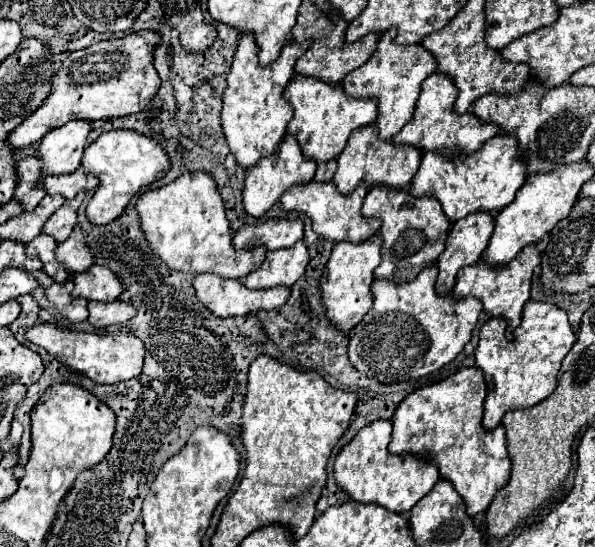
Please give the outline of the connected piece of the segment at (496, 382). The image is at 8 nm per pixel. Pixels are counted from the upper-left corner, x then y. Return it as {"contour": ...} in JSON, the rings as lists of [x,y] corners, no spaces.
{"contour":[[[530,300],[524,306],[522,322],[514,330],[514,342],[506,340],[504,330],[506,330],[506,320],[504,318],[498,316],[498,318],[488,320],[480,330],[480,342],[478,342],[478,348],[476,348],[476,366],[482,370],[484,382],[488,386],[488,396],[484,400],[484,420],[482,420],[482,426],[486,430],[494,430],[496,426],[500,426],[506,412],[518,410],[518,408],[532,408],[538,402],[542,402],[544,398],[548,398],[552,394],[552,390],[556,388],[560,364],[562,364],[564,356],[570,352],[570,348],[576,342],[576,334],[570,328],[566,312],[560,310],[554,304],[548,304],[548,302]]]}

